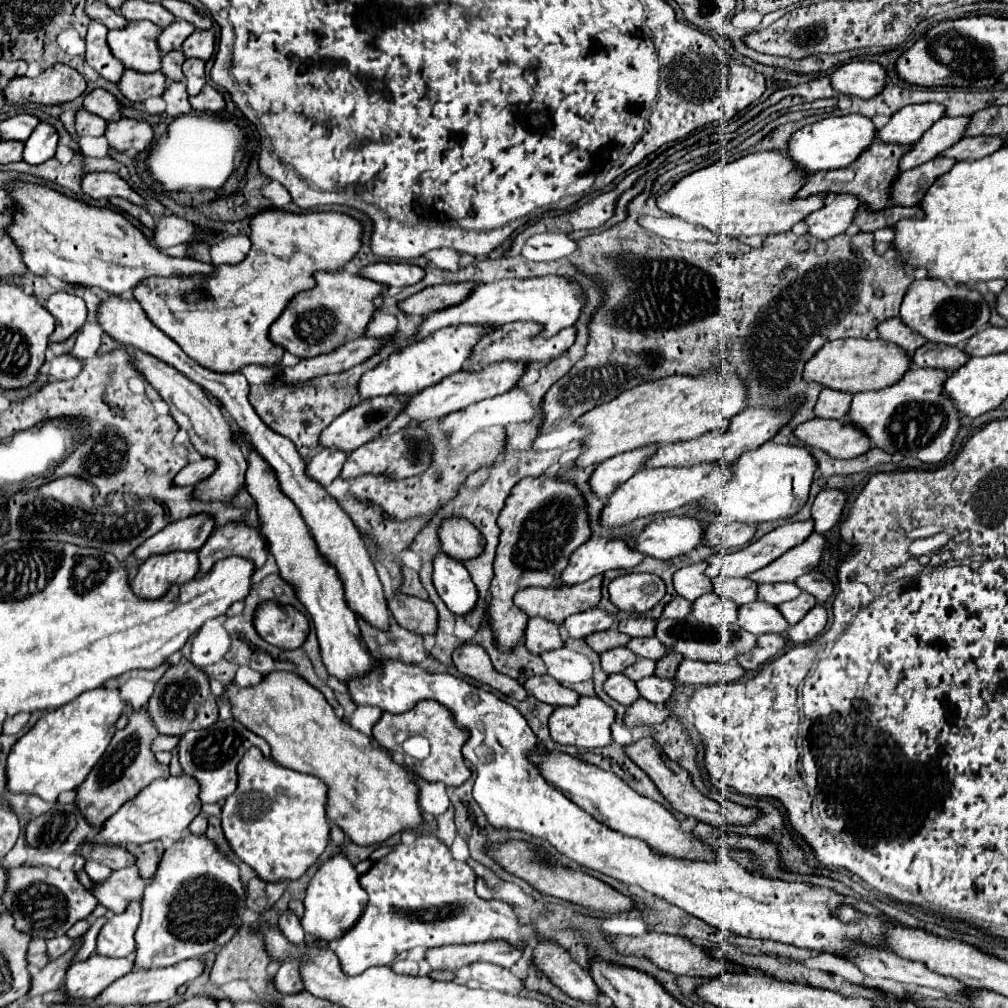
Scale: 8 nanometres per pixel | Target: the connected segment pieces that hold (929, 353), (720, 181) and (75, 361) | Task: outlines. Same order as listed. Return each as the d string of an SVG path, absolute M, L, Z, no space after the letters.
M926 343L912 357L916 367L934 367L934 369L944 369L944 371L956 371L968 359L970 357L966 355L964 349L938 345L938 343Z
M762 151L740 157L732 163L718 161L682 177L666 195L658 197L658 207L670 215L688 217L688 223L702 225L720 237L740 239L750 235L784 233L804 221L808 213L824 207L828 195L806 199L796 197L808 175L810 173L796 167L796 163L782 151Z
M60 355L50 361L50 375L54 379L72 379L82 371L82 359L74 355Z

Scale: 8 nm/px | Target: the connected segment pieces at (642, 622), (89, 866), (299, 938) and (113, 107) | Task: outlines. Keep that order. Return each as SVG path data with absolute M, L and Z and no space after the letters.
M630 617L630 619L622 619L618 625L620 633L626 633L630 637L652 637L654 635L654 625L656 621L652 619L642 619L642 617Z
M86 861L84 871L88 873L88 877L90 877L92 881L104 879L104 875L110 875L110 867L106 867L106 865L102 865L102 863L96 863L96 861Z
M292 911L282 913L282 917L278 921L278 929L288 939L288 943L292 943L292 945L300 945L306 939L306 933L300 925L300 919Z
M94 89L86 95L84 99L84 109L92 115L102 117L104 121L118 121L120 115L120 103L116 101L116 97L112 97L108 91L104 89Z

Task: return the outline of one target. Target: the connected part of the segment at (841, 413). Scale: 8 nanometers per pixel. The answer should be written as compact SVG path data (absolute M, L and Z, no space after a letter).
M824 389L816 403L816 415L826 419L844 419L848 415L852 403L850 393L842 393L836 389Z

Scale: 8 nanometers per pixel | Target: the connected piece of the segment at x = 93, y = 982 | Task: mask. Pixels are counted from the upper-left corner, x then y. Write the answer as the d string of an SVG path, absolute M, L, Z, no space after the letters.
M92 955L88 961L70 965L66 973L66 995L74 999L92 999L100 995L108 983L114 983L122 975L134 969L134 957L104 957Z

